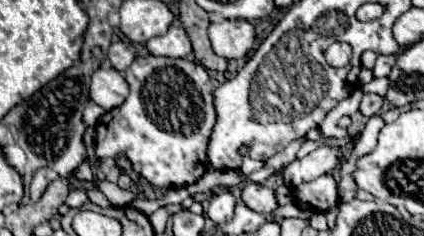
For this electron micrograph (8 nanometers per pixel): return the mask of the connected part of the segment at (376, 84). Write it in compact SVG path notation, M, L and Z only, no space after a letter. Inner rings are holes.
M378 78L378 80L372 80L372 82L364 84L362 90L364 90L364 92L376 92L376 94L384 96L386 90L388 90L388 86L390 86L390 80L388 80L388 78Z

